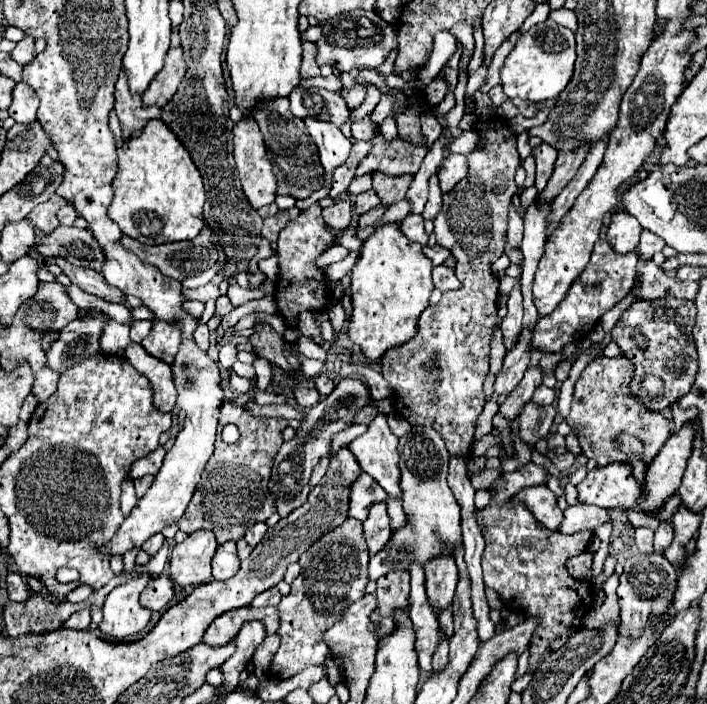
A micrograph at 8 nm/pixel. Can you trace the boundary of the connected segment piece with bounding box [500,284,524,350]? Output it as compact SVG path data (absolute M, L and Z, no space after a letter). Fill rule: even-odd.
M516 284L510 292L510 298L508 298L508 314L506 318L502 318L502 334L504 334L504 344L506 344L506 350L512 348L514 340L518 338L520 334L520 324L522 324L522 316L524 316L524 308L522 308L522 290L520 290L520 284Z

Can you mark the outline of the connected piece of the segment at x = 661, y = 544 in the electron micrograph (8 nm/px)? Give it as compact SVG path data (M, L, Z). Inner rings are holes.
M662 522L654 532L654 552L664 552L674 538L674 530L668 522Z

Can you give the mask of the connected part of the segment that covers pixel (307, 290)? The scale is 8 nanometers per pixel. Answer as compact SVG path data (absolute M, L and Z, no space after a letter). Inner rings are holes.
M312 204L306 212L300 212L296 220L292 220L278 238L278 258L280 258L280 280L276 284L276 304L284 320L294 326L298 322L298 312L322 312L328 306L328 286L326 278L316 268L314 260L326 250L326 244L332 242L334 236L328 232L326 222L322 220L322 208Z

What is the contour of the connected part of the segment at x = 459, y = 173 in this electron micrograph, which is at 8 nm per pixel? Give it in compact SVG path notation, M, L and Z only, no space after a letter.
M446 154L446 158L442 160L442 166L438 170L438 180L440 180L440 188L444 192L452 190L464 176L466 176L466 156L464 154Z

